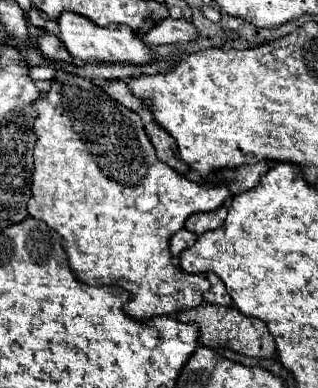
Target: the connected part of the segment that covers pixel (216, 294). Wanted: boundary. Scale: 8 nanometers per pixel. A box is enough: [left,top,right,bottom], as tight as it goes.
[204,272,232,306]

